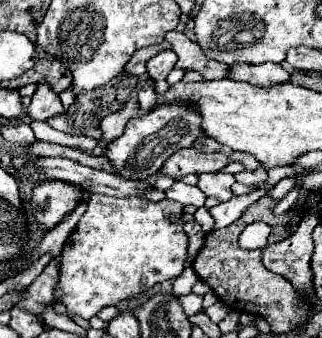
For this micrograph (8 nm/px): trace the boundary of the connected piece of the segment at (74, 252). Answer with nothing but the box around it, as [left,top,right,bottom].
[59,195,189,320]

